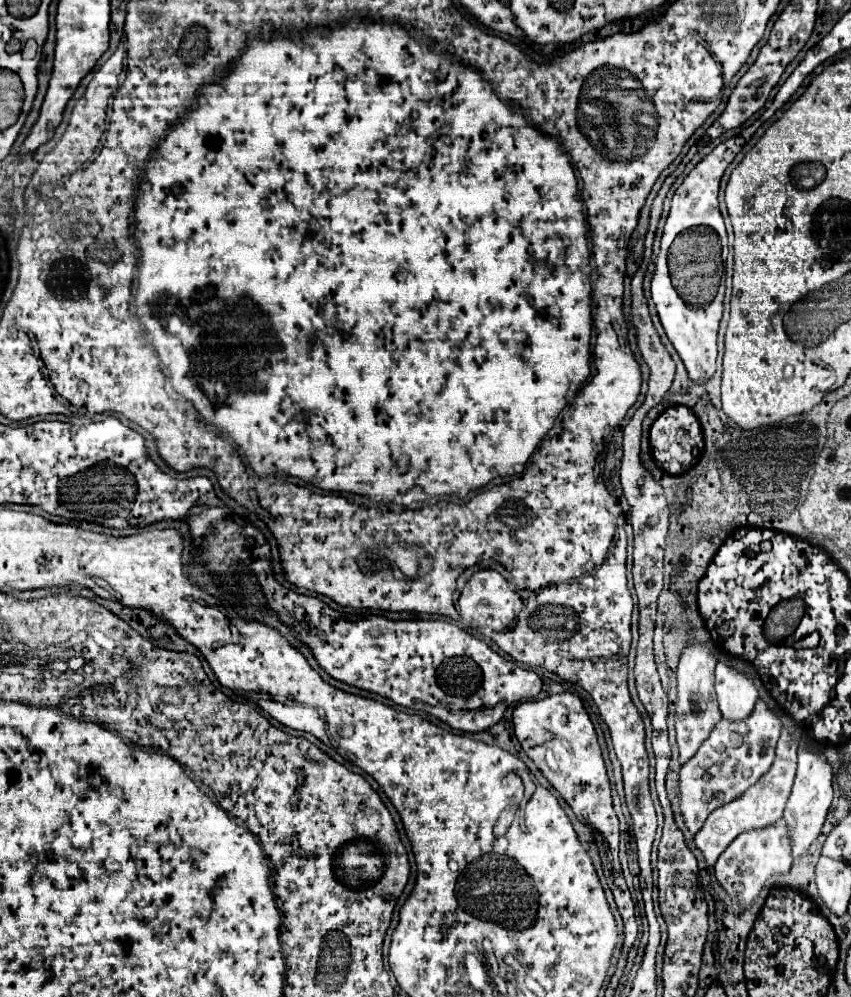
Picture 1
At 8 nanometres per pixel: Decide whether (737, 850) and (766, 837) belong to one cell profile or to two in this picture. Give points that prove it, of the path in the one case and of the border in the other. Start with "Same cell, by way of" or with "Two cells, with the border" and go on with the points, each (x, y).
Same cell, by way of (744, 854)

